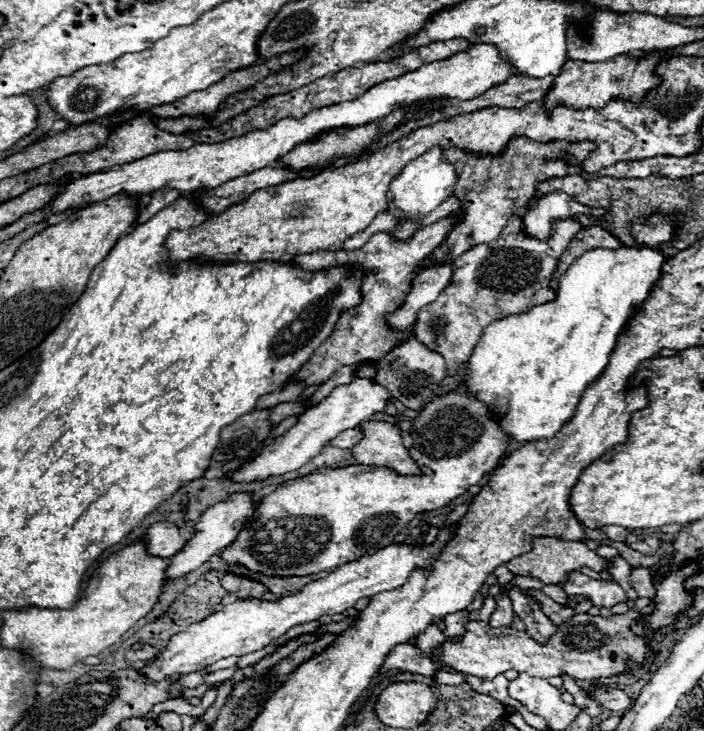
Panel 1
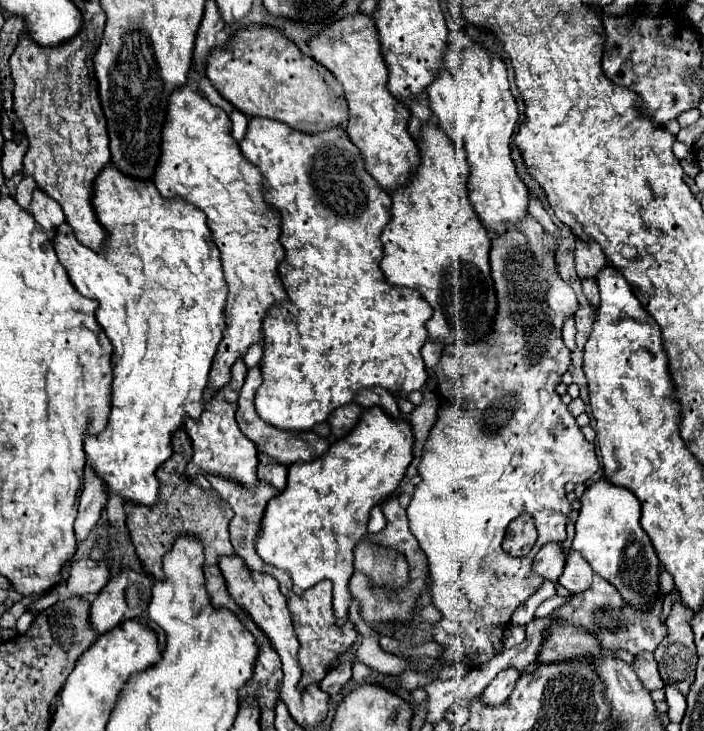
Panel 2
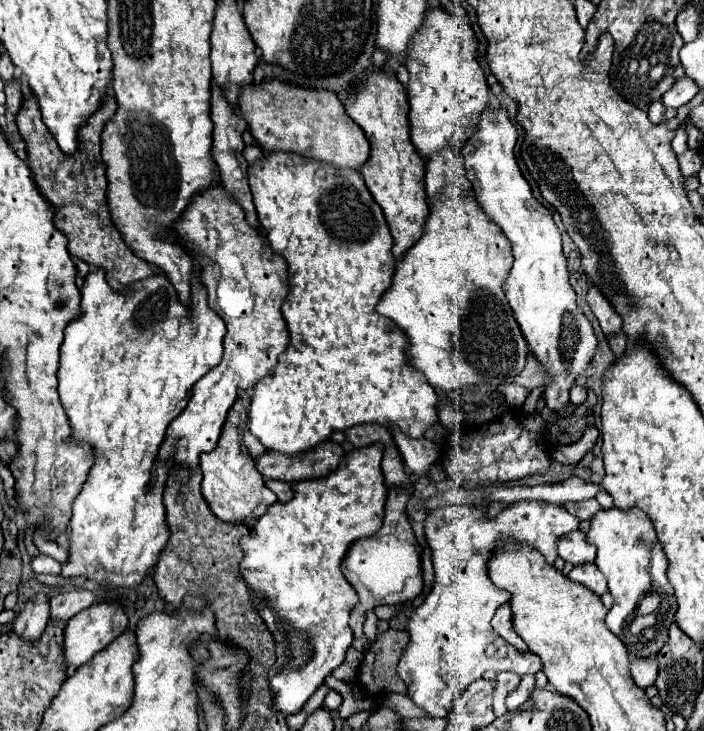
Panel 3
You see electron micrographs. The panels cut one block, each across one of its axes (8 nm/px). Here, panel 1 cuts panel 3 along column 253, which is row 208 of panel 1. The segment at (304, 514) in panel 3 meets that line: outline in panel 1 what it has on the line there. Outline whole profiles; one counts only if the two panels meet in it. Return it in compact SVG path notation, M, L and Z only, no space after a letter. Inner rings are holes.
M546 194L544 198L538 198L536 204L528 206L526 212L522 214L524 220L524 232L534 236L534 238L548 238L552 230L552 218L558 220L568 220L576 214L590 214L592 216L603 216L606 213L604 208L590 208L590 206L580 206L566 194Z

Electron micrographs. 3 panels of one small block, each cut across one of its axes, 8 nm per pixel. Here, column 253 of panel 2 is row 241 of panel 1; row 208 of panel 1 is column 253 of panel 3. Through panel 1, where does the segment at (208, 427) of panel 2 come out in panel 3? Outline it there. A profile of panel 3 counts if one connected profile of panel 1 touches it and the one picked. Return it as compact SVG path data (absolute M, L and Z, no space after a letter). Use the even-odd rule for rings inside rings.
M238 390L238 398L226 416L216 448L200 456L200 468L204 472L202 496L206 498L210 510L220 520L226 520L226 522L242 522L249 518L258 519L267 512L268 506L277 502L276 494L268 490L264 484L262 474L254 466L254 458L250 456L250 452L246 450L242 442L244 440L242 432L248 420L248 404L250 404L248 392Z

